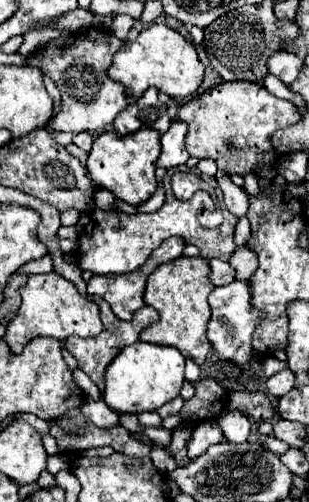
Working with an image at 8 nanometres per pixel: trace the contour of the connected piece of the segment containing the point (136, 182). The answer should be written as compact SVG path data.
M141 128L129 136L117 136L113 130L107 130L95 138L87 160L87 170L101 188L113 192L117 198L133 206L139 206L141 202L149 200L157 188L155 162L159 158L159 152L161 134L153 128Z

